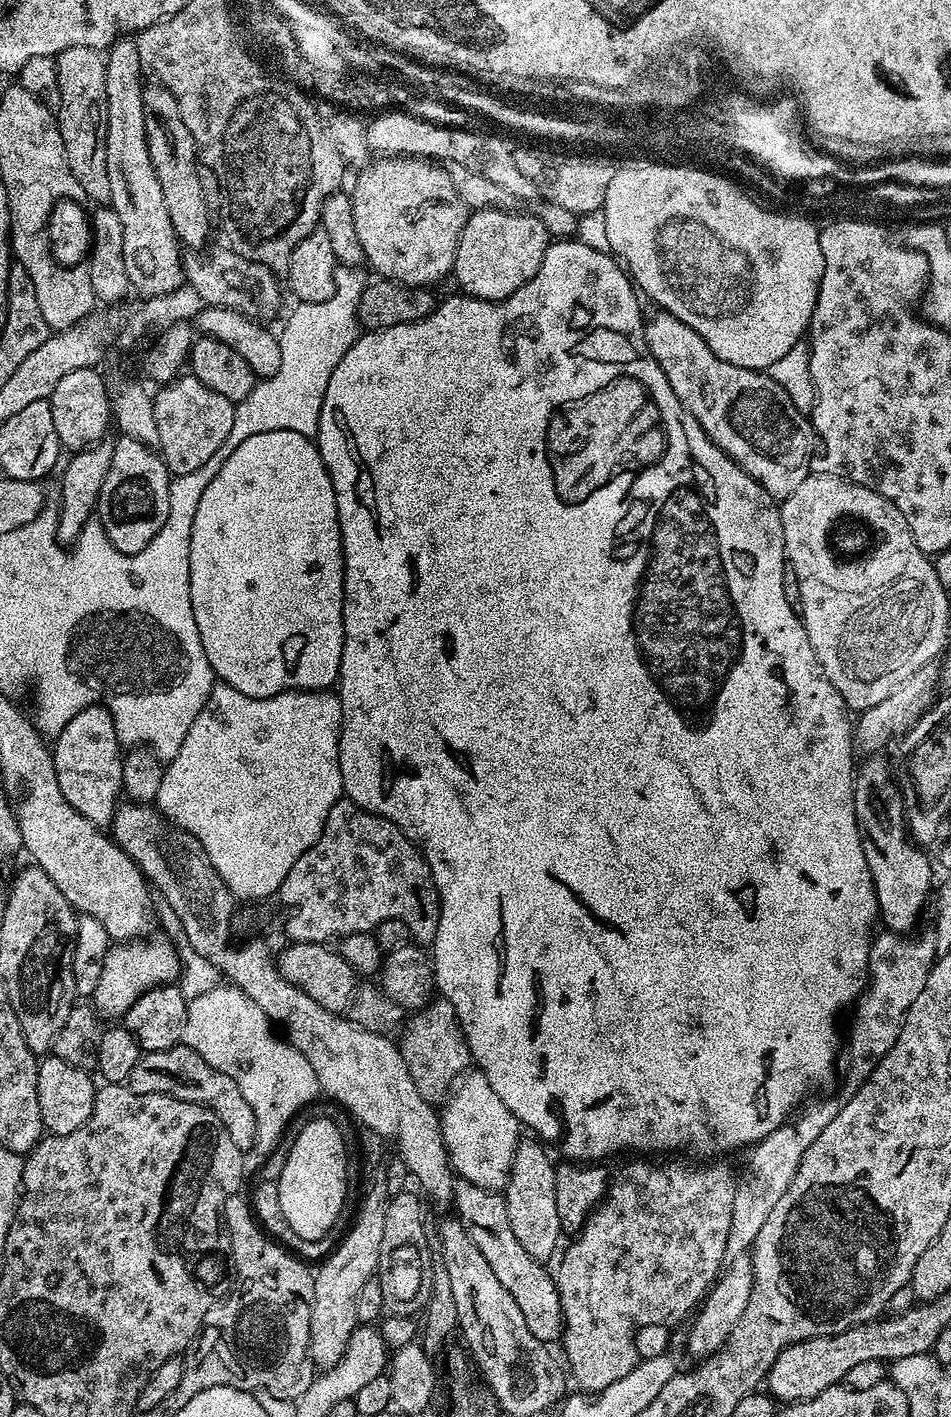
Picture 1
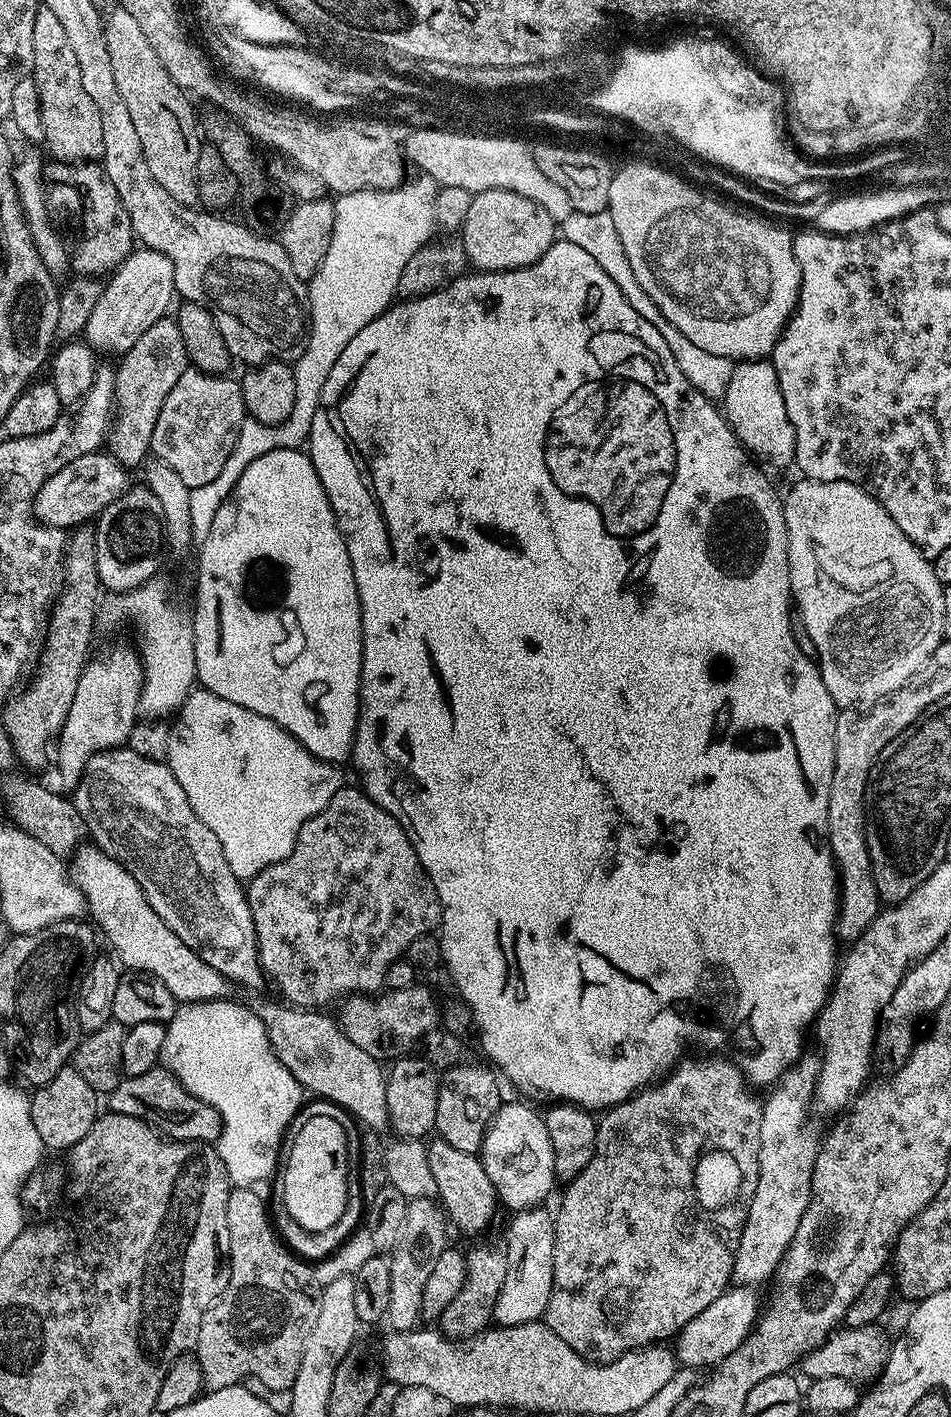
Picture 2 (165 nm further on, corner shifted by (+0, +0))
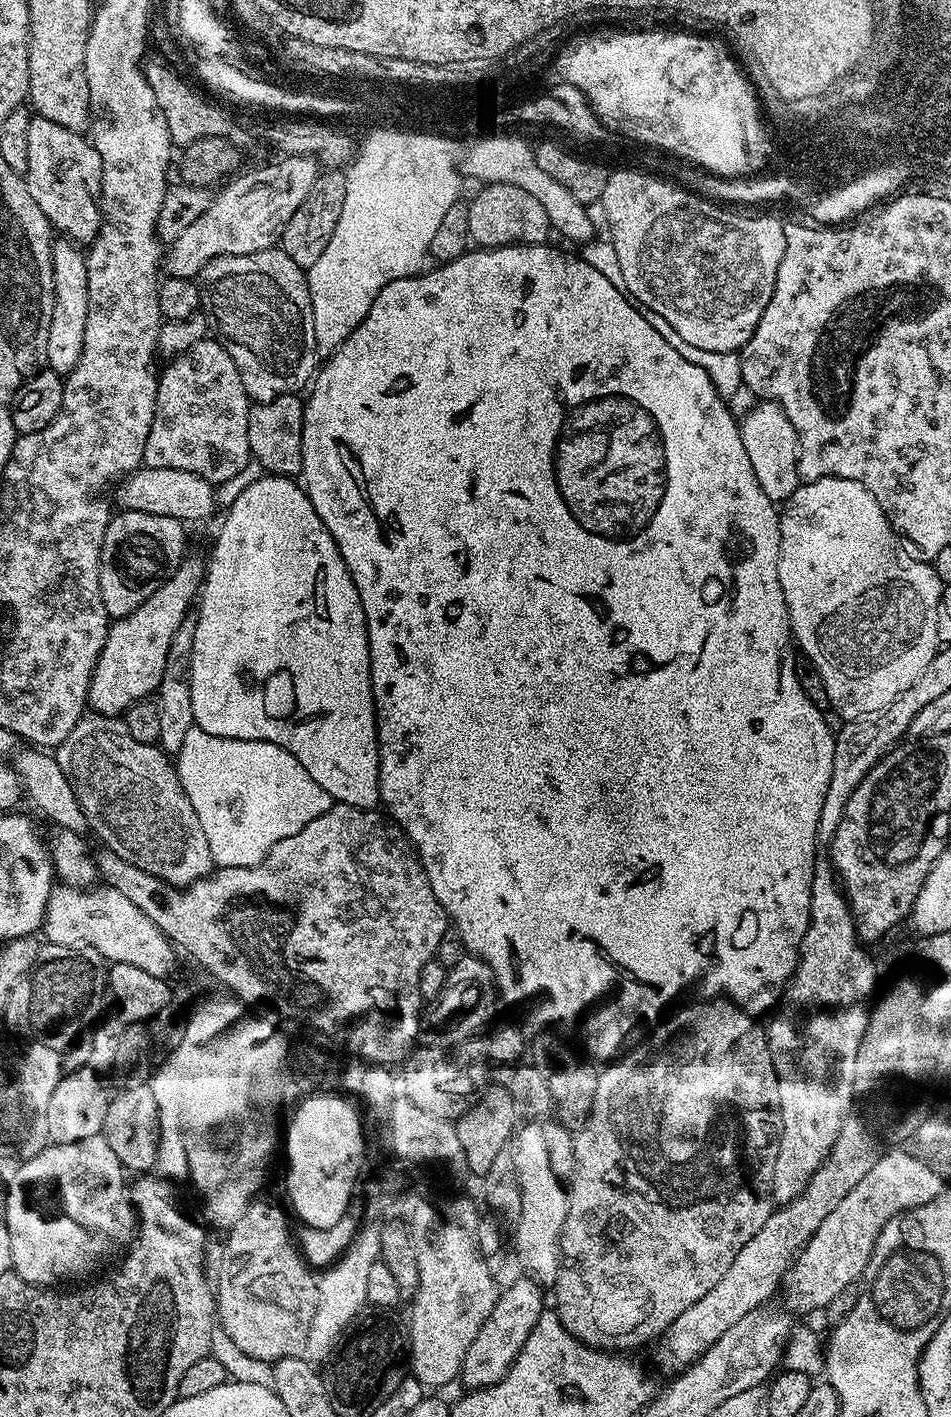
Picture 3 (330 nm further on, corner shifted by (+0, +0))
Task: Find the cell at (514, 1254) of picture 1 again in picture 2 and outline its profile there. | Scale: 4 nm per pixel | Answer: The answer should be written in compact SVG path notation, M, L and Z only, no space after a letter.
M439 1138L433 1140L433 1144L429 1143L427 1145L428 1161L430 1162L430 1170L434 1173L434 1182L438 1182L436 1196L449 1221L451 1221L455 1227L457 1224L468 1236L476 1236L479 1232L486 1231L488 1223L496 1216L498 1197L494 1186L490 1182L490 1178L486 1174L486 1170L482 1166L479 1155L467 1152L466 1150L454 1150L454 1146L450 1146L447 1142Z

